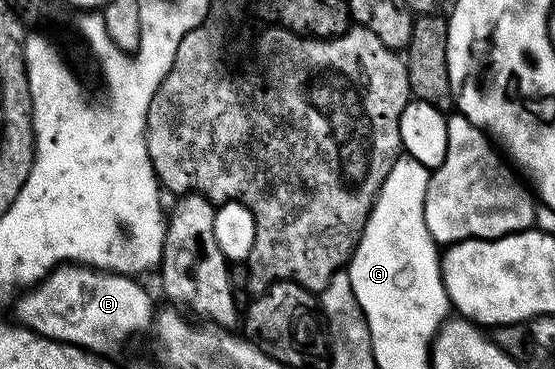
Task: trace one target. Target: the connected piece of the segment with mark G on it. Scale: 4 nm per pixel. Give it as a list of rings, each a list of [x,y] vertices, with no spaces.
[[[409,155],[399,156],[384,179],[380,192],[374,199],[374,206],[370,208],[369,220],[363,228],[361,237],[358,238],[356,256],[349,262],[348,272],[361,309],[370,308],[372,311],[372,305],[378,303],[378,311],[384,315],[388,311],[394,313],[394,309],[408,309],[414,315],[414,311],[418,311],[420,307],[422,323],[427,329],[435,330],[451,312],[452,306],[442,282],[439,246],[430,238],[430,232],[424,223],[424,199],[430,175],[431,170],[425,169],[416,158]]]

